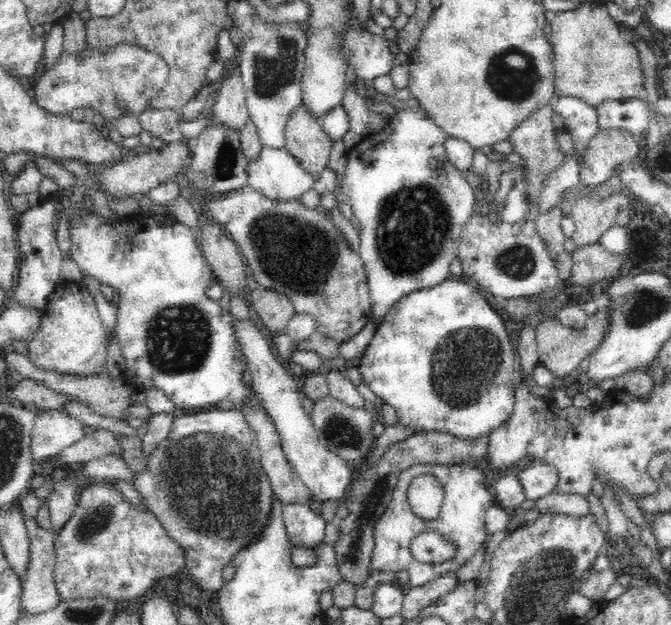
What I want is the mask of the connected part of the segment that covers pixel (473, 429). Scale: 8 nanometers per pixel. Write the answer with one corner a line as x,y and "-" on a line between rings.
450,276
444,282
436,284
432,288
411,292
403,296
395,307
388,312
388,316
382,320
382,324
377,325
376,332
356,367
362,375
363,383
368,384
370,390
382,400
382,403
389,404
389,407
395,408
398,417
397,422
402,426
413,426
416,433
447,432
452,436
463,437
464,440
472,440
473,437
492,434
500,424
504,424
508,420
515,402
515,384
519,379
518,359
514,356
514,350
512,350
510,338
506,334
504,322
496,314
494,306
480,296
480,288
472,288
468,282
462,282
462,279
456,280
454,276

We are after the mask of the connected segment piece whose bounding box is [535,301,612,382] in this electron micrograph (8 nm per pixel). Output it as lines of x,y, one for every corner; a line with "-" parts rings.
599,302
598,312
591,316
582,329
571,329
562,326
557,316
545,318
536,326
536,342
538,343
538,356
540,364
544,365
559,382
564,376
570,376
584,358
590,356
595,348
602,342
606,334
608,320
610,320
608,306
605,302

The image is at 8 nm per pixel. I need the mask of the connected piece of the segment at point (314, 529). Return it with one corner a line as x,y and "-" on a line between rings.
302,503
283,506
285,534
292,546
315,550
323,542
326,520

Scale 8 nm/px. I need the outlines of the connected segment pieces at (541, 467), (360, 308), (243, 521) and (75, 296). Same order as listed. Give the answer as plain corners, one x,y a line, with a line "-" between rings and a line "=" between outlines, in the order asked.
534,459
524,470
513,470
523,486
525,498
538,500
547,494
554,493
559,481
559,474
556,468
545,464
542,460
=
248,185
228,192
226,196
212,196
212,200
206,200
206,209
212,215
210,220
221,225
239,248
256,284
284,293
292,302
295,313
312,315
317,330
322,334
345,343
370,322
371,298
358,249
348,245
346,238
331,220
323,216
321,209
308,209
299,200
273,200
=
233,408
228,409
214,409
206,410
205,412
196,412
195,414
184,414
178,416
173,420
168,436
160,442
159,446
152,452
149,457
148,470
144,474
136,474
134,486
140,493
146,510
150,510
155,515
165,528
168,536
176,541
181,550
184,550
184,572
190,577
192,582
197,583
203,590
219,591
225,583
222,579
222,570
225,566
230,564
231,560
235,558
235,554
251,544
252,541
259,538
263,534
263,530
267,526
267,520
271,516
271,508
273,503
273,490
270,486
270,479
261,465
261,457
258,447
257,436
250,425
245,421
243,412
=
74,281
58,282
48,300
48,306
42,311
40,324
35,337
26,341
26,356
38,368
78,376
104,374
110,338
100,319
95,297
84,285

